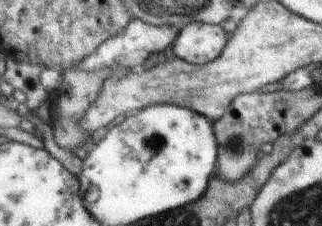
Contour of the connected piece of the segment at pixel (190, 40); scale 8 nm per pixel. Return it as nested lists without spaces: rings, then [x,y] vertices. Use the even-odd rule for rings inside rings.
[[[188,23],[177,31],[171,49],[181,61],[203,65],[218,57],[228,39],[218,24]]]

